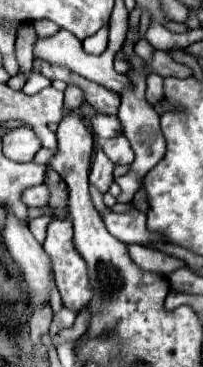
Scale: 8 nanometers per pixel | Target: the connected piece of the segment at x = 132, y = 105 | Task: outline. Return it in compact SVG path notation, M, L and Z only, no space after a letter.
M144 67L142 73L136 73L136 71L128 71L130 79L132 79L132 87L130 91L126 91L126 95L122 95L122 103L120 103L120 111L118 111L118 119L122 123L122 129L124 129L124 135L128 137L134 153L136 153L136 159L134 163L130 165L130 173L126 173L124 177L118 177L116 183L120 185L122 193L118 197L118 203L130 203L134 193L138 191L138 185L140 185L140 179L162 159L164 151L166 151L166 143L164 143L164 135L160 131L160 123L158 123L158 113L146 103L144 99L144 89L146 89L146 73L148 69Z

